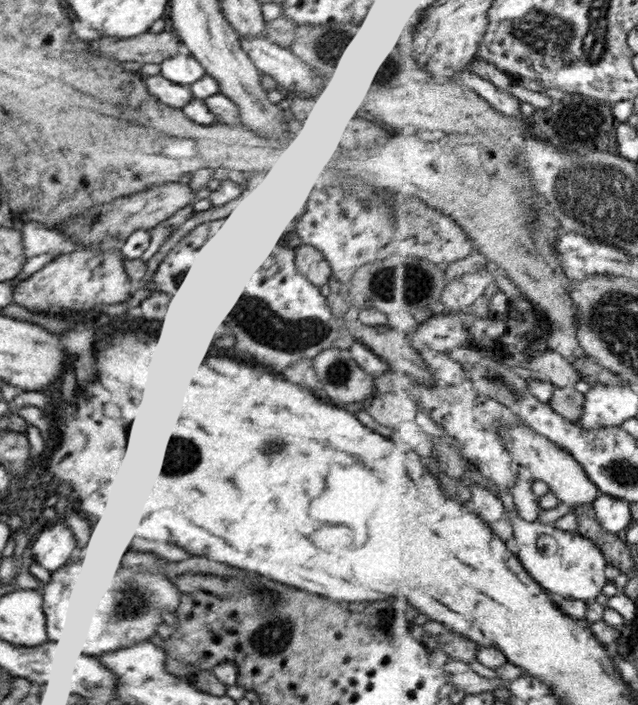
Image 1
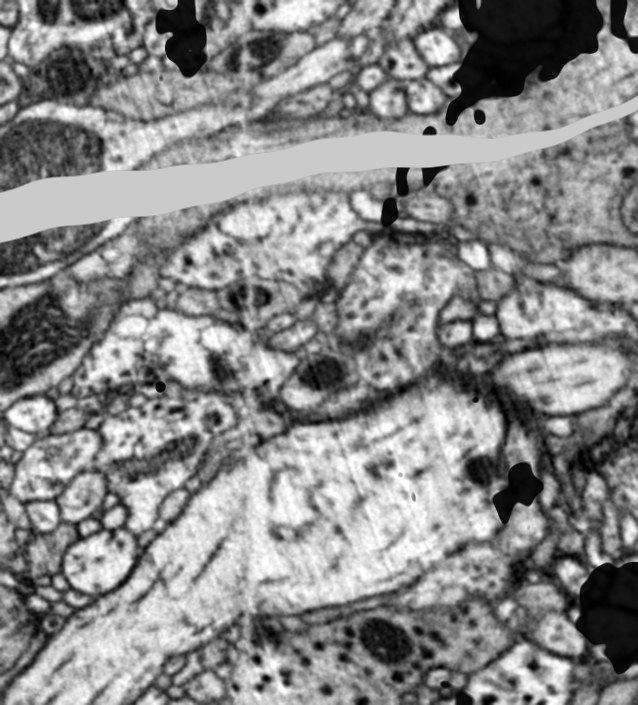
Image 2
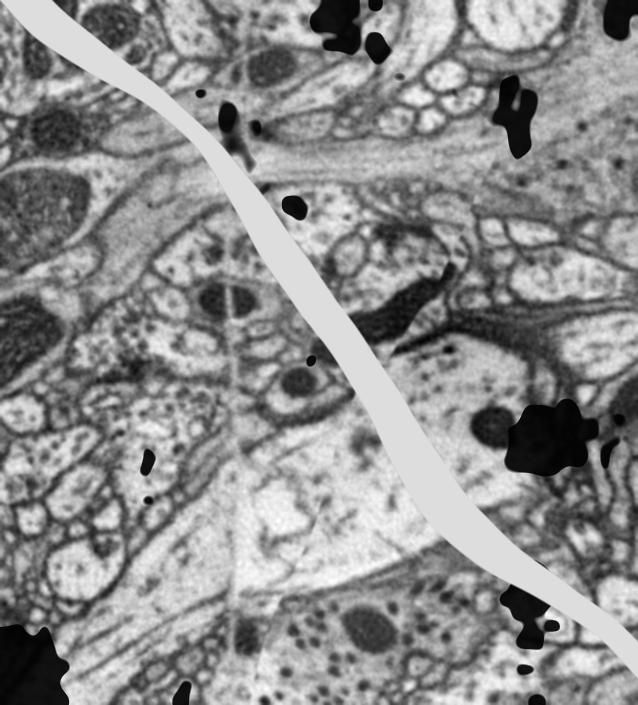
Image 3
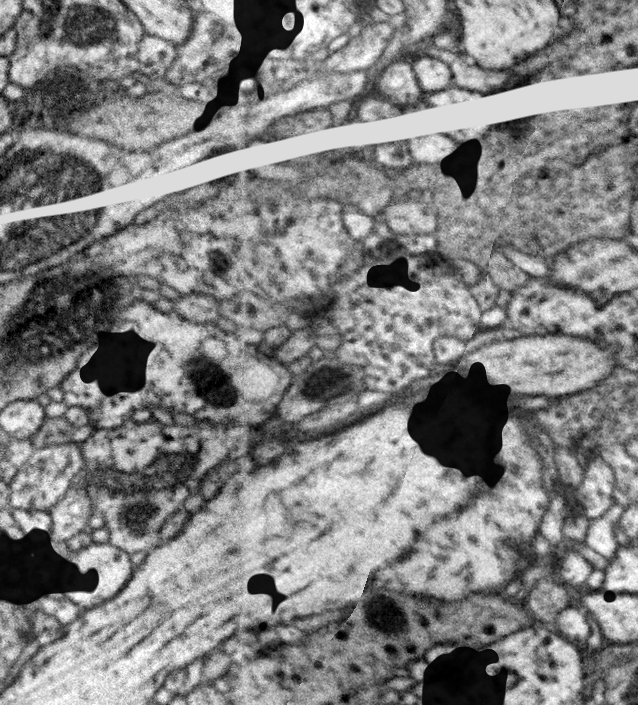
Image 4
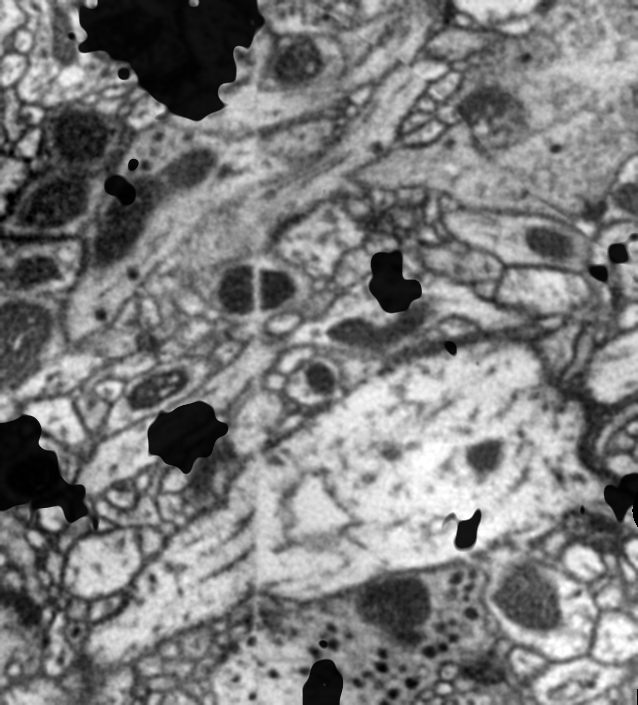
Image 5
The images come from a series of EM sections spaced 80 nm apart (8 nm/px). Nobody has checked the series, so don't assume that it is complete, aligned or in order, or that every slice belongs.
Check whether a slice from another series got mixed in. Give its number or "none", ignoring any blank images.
none

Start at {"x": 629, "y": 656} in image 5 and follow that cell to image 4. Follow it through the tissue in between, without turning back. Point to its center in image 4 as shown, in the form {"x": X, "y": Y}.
{"x": 623, "y": 619}

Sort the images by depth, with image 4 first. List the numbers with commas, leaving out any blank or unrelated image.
4, 2, 3, 1, 5

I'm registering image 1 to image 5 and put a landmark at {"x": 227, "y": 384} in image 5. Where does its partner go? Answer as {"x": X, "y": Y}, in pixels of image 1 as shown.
{"x": 428, "y": 378}

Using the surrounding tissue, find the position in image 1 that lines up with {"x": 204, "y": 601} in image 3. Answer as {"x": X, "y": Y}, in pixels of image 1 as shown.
{"x": 432, "y": 589}

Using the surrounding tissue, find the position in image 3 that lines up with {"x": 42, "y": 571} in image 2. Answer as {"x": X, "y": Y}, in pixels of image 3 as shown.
{"x": 29, "y": 576}

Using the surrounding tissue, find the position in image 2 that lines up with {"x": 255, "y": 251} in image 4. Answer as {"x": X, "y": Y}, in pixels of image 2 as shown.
{"x": 262, "y": 242}

